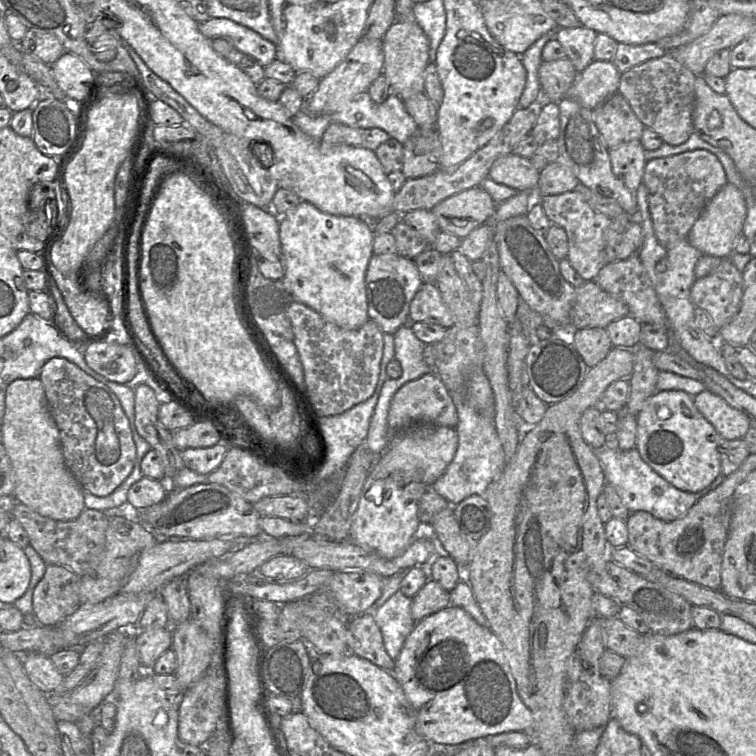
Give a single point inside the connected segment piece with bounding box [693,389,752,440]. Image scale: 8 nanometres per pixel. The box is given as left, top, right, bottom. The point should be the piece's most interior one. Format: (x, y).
(730, 422)

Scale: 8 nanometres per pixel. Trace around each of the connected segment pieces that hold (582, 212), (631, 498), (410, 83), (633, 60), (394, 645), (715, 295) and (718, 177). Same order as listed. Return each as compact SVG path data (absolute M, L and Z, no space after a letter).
M580 190L559 195L539 197L543 210L553 225L563 228L568 238L568 260L585 281L595 281L599 271L608 263L605 246L611 218L595 211Z
M613 437L613 440L609 440L607 444L594 451L601 463L606 483L616 490L631 514L643 511L666 522L674 521L685 515L700 498L714 490L723 481L723 476L720 476L699 492L682 491L670 484L647 464L637 447L630 450L621 450L615 445Z
M413 19L396 21L388 29L383 39L383 74L391 86L391 93L402 100L424 91L424 71L429 61L429 40L422 28Z
M617 43L617 48L612 62L617 70L620 73L623 73L643 62L661 57L666 53L667 51L657 43L641 45Z
M404 572L384 578L384 586L375 608L369 610L379 626L384 647L389 656L396 660L408 635L417 621L411 614L412 598L399 590Z
M730 258L703 278L697 278L690 290L693 304L705 310L720 329L739 312L743 297L743 276Z
M693 150L647 161L642 183L648 191L655 236L666 247L687 239L706 205L727 183L727 177L715 155L706 150Z

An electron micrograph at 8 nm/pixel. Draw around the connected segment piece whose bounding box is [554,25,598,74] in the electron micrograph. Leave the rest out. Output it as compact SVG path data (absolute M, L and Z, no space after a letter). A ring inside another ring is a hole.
M580 25L576 28L557 28L554 38L563 47L566 58L571 61L576 72L581 73L594 61L594 44L598 33Z

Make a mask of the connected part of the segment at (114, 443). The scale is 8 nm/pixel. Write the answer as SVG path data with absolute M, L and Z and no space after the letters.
M65 358L49 359L38 378L59 430L67 468L84 490L99 497L111 494L131 473L136 458L136 445L120 401L108 386Z

